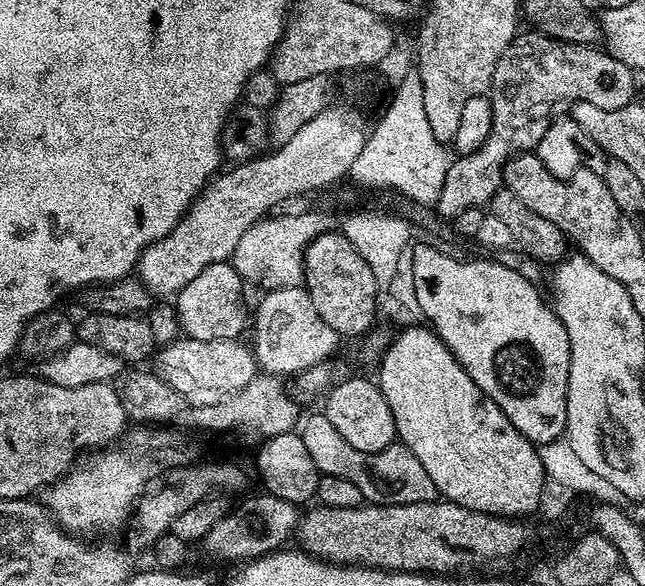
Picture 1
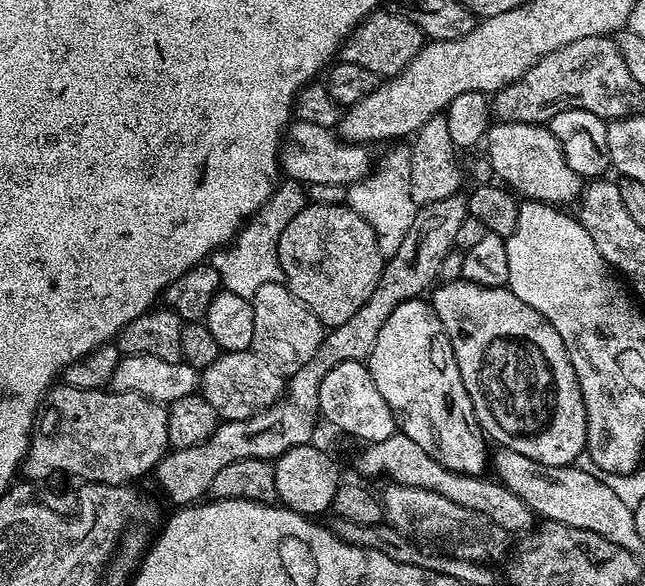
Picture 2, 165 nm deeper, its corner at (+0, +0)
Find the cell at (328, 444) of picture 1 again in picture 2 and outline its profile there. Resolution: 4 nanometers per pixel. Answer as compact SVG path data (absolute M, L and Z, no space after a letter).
M397 431L395 436L386 438L386 442L369 444L363 449L365 452L360 456L360 468L368 476L388 476L393 484L402 486L418 486L427 492L442 494L442 498L450 498L450 502L458 502L458 506L466 506L466 510L474 510L478 514L486 514L490 522L502 526L509 534L524 532L528 534L533 531L534 513L526 502L518 498L505 484L495 478L486 480L485 475L467 476L461 472L450 470L442 466L442 462L434 462L418 442L406 438L406 434Z

